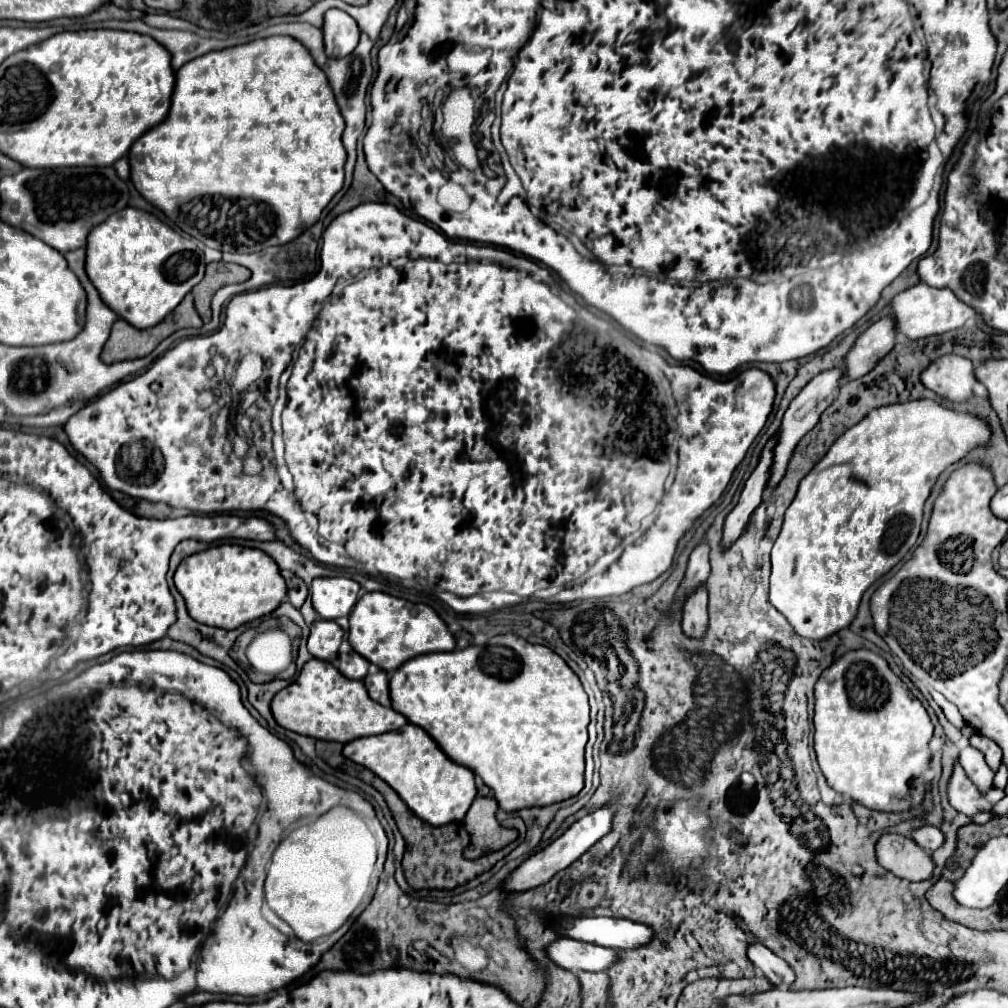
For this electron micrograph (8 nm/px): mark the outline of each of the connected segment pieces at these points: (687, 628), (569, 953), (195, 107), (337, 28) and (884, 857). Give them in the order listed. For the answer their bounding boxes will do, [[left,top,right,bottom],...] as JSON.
[[683,588,707,638],[547,938,617,972],[129,36,345,252],[323,10,359,58],[875,834,935,882]]

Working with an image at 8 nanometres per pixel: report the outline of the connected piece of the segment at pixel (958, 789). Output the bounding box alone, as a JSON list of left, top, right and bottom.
[947,760,1005,816]

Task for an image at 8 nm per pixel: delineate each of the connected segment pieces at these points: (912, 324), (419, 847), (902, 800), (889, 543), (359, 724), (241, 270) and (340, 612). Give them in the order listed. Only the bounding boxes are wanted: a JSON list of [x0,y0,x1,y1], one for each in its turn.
[[893,284,977,340],[359,768,509,890],[815,648,933,812],[769,398,991,640],[271,658,407,744],[193,262,251,322],[309,578,359,620]]

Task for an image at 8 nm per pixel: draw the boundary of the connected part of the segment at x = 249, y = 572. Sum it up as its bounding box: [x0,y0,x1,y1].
[175,544,287,630]

